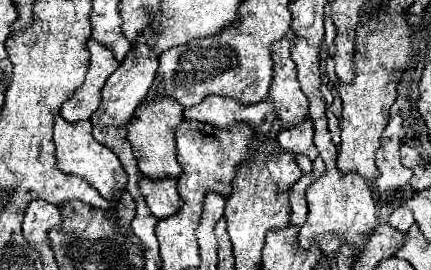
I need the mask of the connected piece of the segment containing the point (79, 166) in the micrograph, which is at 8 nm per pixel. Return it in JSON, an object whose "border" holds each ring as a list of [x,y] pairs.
{"border":[[[55,115],[53,141],[57,147],[57,167],[61,167],[61,171],[87,179],[107,201],[115,201],[123,195],[123,191],[127,187],[127,173],[123,171],[117,155],[93,139],[89,121],[69,125],[63,117]]]}

